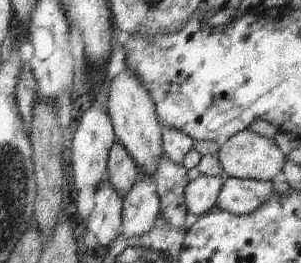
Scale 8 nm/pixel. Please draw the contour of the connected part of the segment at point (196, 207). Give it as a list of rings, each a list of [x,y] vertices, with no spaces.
[[[199,176],[187,184],[184,198],[191,219],[217,209],[222,181],[223,177]]]

